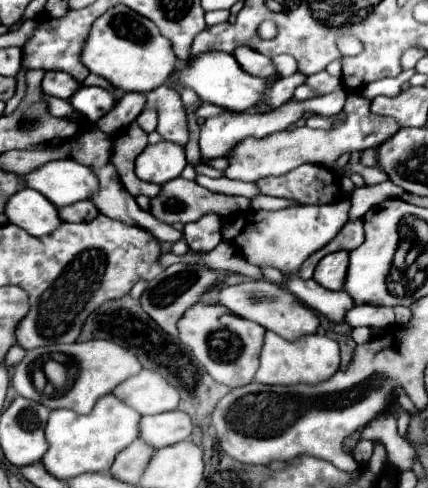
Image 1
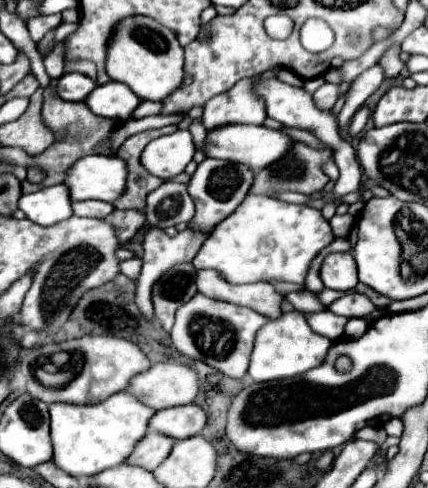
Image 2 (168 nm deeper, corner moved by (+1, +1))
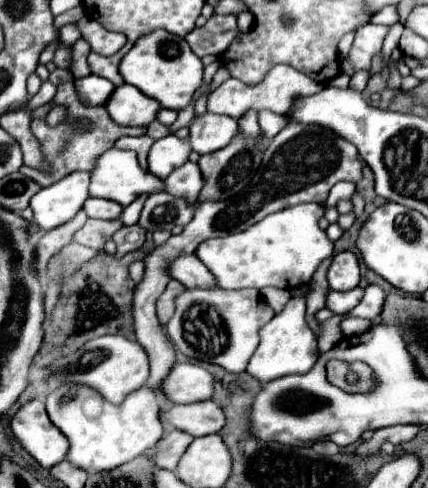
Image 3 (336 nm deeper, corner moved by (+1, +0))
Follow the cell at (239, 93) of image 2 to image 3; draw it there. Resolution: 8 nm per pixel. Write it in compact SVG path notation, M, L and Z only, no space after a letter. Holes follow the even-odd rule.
M275 66L263 82L259 82L257 86L247 86L235 78L229 78L227 82L223 82L219 88L215 88L211 94L209 94L209 100L207 100L207 110L213 112L213 114L225 114L225 116L231 116L231 118L241 118L249 108L255 108L255 110L271 110L271 112L277 112L277 114L287 114L289 108L293 106L293 102L301 96L311 96L315 92L323 90L323 84L319 82L313 82L309 76L301 74L299 70L295 70L293 66Z

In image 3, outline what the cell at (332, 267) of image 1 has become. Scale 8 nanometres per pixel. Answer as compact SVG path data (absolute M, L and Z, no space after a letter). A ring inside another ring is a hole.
M341 252L333 256L333 262L327 272L327 282L331 290L353 290L359 286L361 274L359 274L359 260L353 252Z

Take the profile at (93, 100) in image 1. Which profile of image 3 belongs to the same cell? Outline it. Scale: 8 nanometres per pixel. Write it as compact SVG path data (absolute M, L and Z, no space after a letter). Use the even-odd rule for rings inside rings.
M131 84L119 86L107 100L107 112L121 126L149 126L153 120L157 120L159 110L159 102L147 98Z

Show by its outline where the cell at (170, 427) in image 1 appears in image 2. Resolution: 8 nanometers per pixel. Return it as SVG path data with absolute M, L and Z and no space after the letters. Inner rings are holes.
M181 405L157 411L149 421L149 431L163 433L175 441L197 435L205 427L207 415L197 405Z

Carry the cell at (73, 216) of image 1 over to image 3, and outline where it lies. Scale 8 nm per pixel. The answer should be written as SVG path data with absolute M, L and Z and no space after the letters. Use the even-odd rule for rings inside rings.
M89 198L83 208L89 218L101 218L101 220L115 220L123 210L117 202L105 198Z

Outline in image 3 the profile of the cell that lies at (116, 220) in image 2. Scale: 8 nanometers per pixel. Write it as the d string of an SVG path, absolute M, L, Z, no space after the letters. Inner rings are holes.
M87 220L87 224L75 232L75 242L89 246L93 250L101 250L105 244L105 236L113 236L123 224L119 220Z

